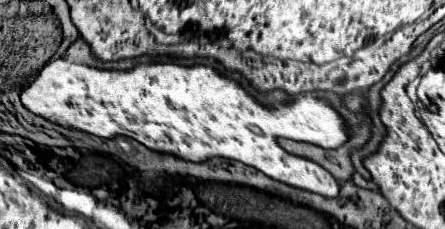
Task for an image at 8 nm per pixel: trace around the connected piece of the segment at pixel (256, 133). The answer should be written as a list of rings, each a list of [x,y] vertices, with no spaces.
[[[55,59],[39,71],[37,79],[27,89],[23,89],[21,101],[35,115],[41,115],[65,127],[87,131],[97,137],[109,139],[115,135],[127,135],[149,149],[173,153],[189,161],[207,161],[211,157],[235,159],[263,171],[265,175],[281,183],[289,183],[293,187],[307,189],[323,197],[339,195],[339,181],[329,171],[325,171],[319,163],[313,163],[311,159],[299,155],[291,155],[277,145],[277,137],[307,141],[325,149],[337,149],[347,141],[345,123],[337,115],[337,111],[329,107],[325,101],[319,101],[311,95],[299,95],[291,105],[283,105],[279,109],[265,109],[241,89],[239,82],[219,75],[217,71],[205,65],[181,67],[175,63],[149,63],[137,65],[131,71],[105,71]]]

